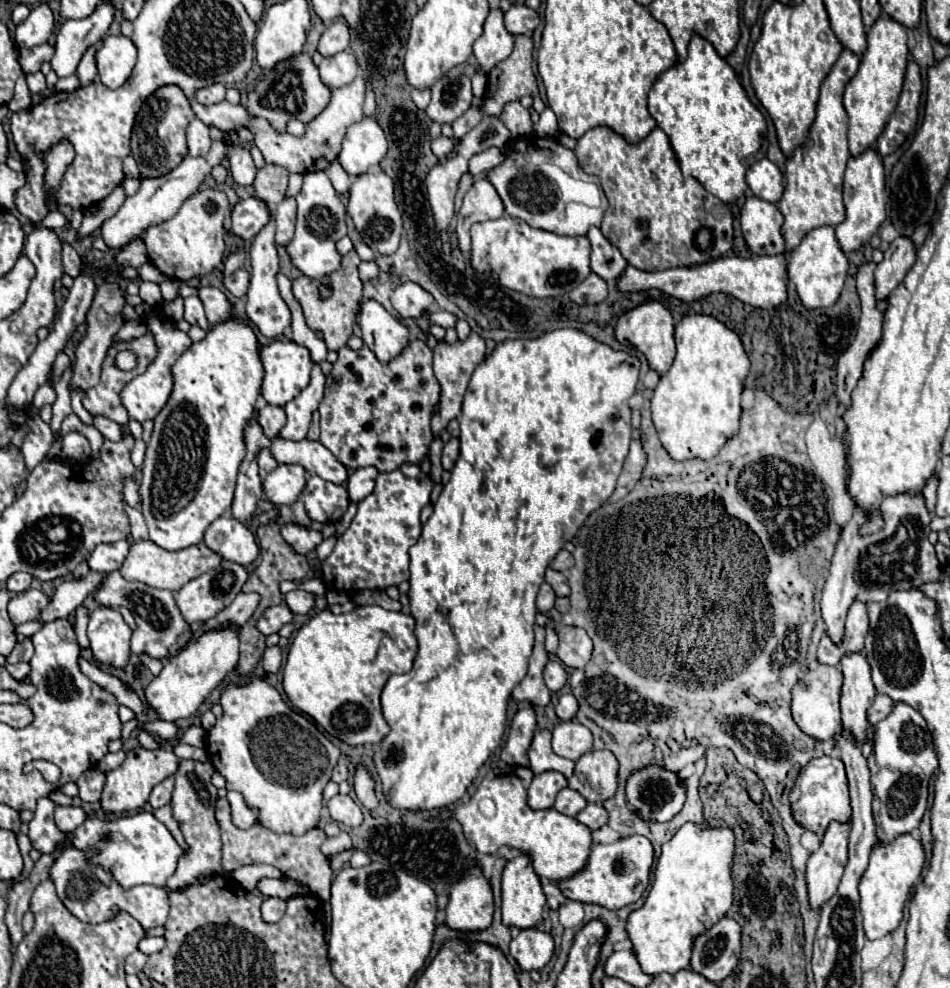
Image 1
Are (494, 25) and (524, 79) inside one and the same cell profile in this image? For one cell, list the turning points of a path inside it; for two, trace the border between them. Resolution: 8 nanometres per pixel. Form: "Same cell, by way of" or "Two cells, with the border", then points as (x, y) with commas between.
Two cells, with the border (487, 75), (502, 60), (506, 60), (510, 56), (514, 47), (515, 37)

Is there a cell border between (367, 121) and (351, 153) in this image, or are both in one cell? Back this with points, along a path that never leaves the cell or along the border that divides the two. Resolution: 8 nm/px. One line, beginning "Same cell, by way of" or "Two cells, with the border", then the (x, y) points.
Same cell, by way of (357, 137)

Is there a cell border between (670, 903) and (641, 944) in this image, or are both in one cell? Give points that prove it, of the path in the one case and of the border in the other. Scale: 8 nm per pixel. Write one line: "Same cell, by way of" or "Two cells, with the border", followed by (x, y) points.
Same cell, by way of (654, 934), (648, 944)

